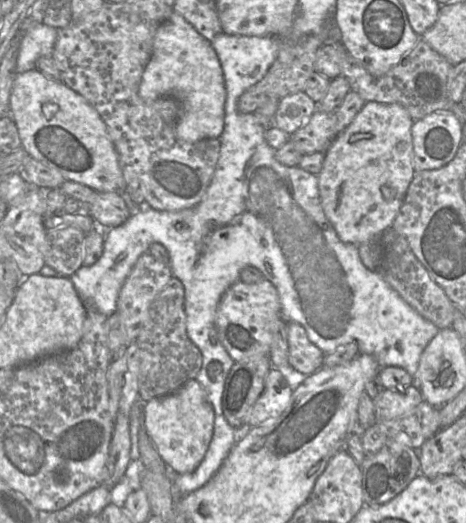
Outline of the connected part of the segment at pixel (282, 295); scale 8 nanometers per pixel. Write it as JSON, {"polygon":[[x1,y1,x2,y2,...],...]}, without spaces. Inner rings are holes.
{"polygon":[[225,33,217,34,210,43,215,50,217,57,219,59,226,88,226,102,225,102,225,116,224,116,224,129,220,137,218,138,220,142,220,156,216,165,214,175,212,177,211,183,203,197,203,199,195,206,187,209,182,209,179,211,160,211,152,208,146,201,142,202,141,210,139,213,131,215,123,224,116,227,100,227,100,230,104,232,104,248,103,254,100,259,90,266,81,266,74,274,69,278,72,281,74,288,83,303,84,307,94,306,100,313,106,315,107,317,111,316,117,310,117,300,120,293,120,290,130,274,133,266,135,265,138,258,144,254,149,253,148,249,152,243,162,244,169,253,170,264,169,267,174,277,179,279,184,285,185,289,185,313,186,313,186,324,187,324,187,335,189,339,199,348,202,353,202,368,199,371,196,380,203,387,207,399,210,402,214,410,214,430,213,436,207,450,207,453,199,464,199,466,190,473,186,474,172,474,171,481,175,492,181,496,185,496,189,493,192,493,201,487,203,487,209,480,216,474,220,469,223,462,234,448,236,444,235,439,235,430,226,420,223,414,222,408,222,396,224,390,225,380,228,376,230,369,234,364,234,360,228,354,227,350,221,343,218,332,215,325,215,316,219,302,224,295,224,293,237,281,240,281,240,272,246,266,253,266,259,269,264,277,269,280,277,289,279,294,282,317,285,321,293,321,299,323,306,331,309,340,315,344,325,355,334,353,340,346,355,342,358,345,359,354,370,354,374,356,380,365,381,368,388,366,400,367,406,370,411,376,415,377,422,352,429,344,429,342,438,334,440,329,436,327,432,322,426,320,418,312,416,312,409,304,407,304,401,296,395,291,381,276,379,271,371,271,368,269,362,262,359,255,359,246,354,244,348,244,342,242,332,224,327,219,322,205,318,188,318,178,317,175,309,173,298,166,285,166,278,162,275,158,275,149,271,148,264,137,264,131,267,126,263,126,258,123,258,120,252,113,241,114,237,110,237,101,243,92,245,92,250,86,256,84,260,81,268,72,271,65,274,63,277,58,278,50,281,47,281,37,275,35,265,35,265,36,245,36,245,35,227,35]]}

